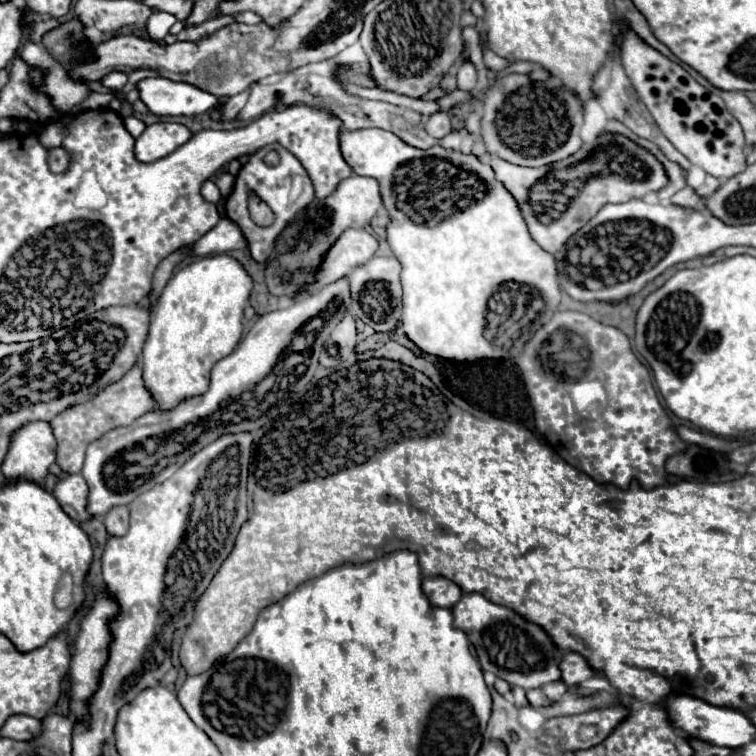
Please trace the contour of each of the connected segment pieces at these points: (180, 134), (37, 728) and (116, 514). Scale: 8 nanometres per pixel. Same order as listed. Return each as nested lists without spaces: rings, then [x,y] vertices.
[[[153,123],[135,139],[135,159],[153,163],[191,139],[191,131],[179,123]]]
[[[15,715],[9,717],[7,723],[1,727],[1,737],[11,737],[17,741],[29,741],[43,733],[43,721],[29,717],[29,715]]]
[[[115,507],[105,515],[105,529],[107,535],[123,537],[129,529],[129,509],[127,507]]]

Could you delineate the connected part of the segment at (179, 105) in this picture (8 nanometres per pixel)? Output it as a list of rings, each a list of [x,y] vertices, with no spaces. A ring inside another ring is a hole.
[[[155,77],[155,79],[141,79],[137,85],[139,91],[139,99],[147,105],[147,109],[153,115],[199,115],[211,107],[215,107],[219,103],[219,99],[203,89],[197,89],[189,83],[175,83],[169,81],[165,77]]]

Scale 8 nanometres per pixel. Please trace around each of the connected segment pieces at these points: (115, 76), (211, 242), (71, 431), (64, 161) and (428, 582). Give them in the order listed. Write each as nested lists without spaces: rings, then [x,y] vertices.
[[[109,73],[101,83],[111,91],[121,91],[127,83],[127,75],[125,73]]]
[[[223,217],[209,233],[205,233],[195,245],[193,255],[209,255],[209,253],[225,253],[231,249],[245,249],[247,241],[241,233],[241,229]]]
[[[135,365],[121,381],[111,383],[99,395],[95,395],[91,401],[85,401],[81,405],[65,409],[51,421],[51,429],[57,439],[57,465],[65,473],[81,473],[85,449],[89,443],[93,443],[95,439],[99,439],[101,435],[105,435],[111,429],[131,425],[135,419],[139,419],[143,413],[151,411],[153,407],[155,407],[155,401],[143,385],[141,369]]]
[[[55,147],[55,149],[49,151],[49,167],[51,167],[53,173],[67,171],[69,163],[71,163],[71,155],[63,147]]]
[[[423,577],[421,587],[423,587],[423,593],[433,607],[449,609],[461,597],[461,589],[445,577]]]

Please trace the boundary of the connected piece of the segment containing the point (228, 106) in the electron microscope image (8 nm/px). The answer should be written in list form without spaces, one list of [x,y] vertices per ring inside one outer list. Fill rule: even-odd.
[[[249,89],[241,91],[239,95],[229,97],[229,101],[223,105],[223,119],[235,119],[237,113],[241,111],[241,107],[247,103],[247,97],[249,97]]]

